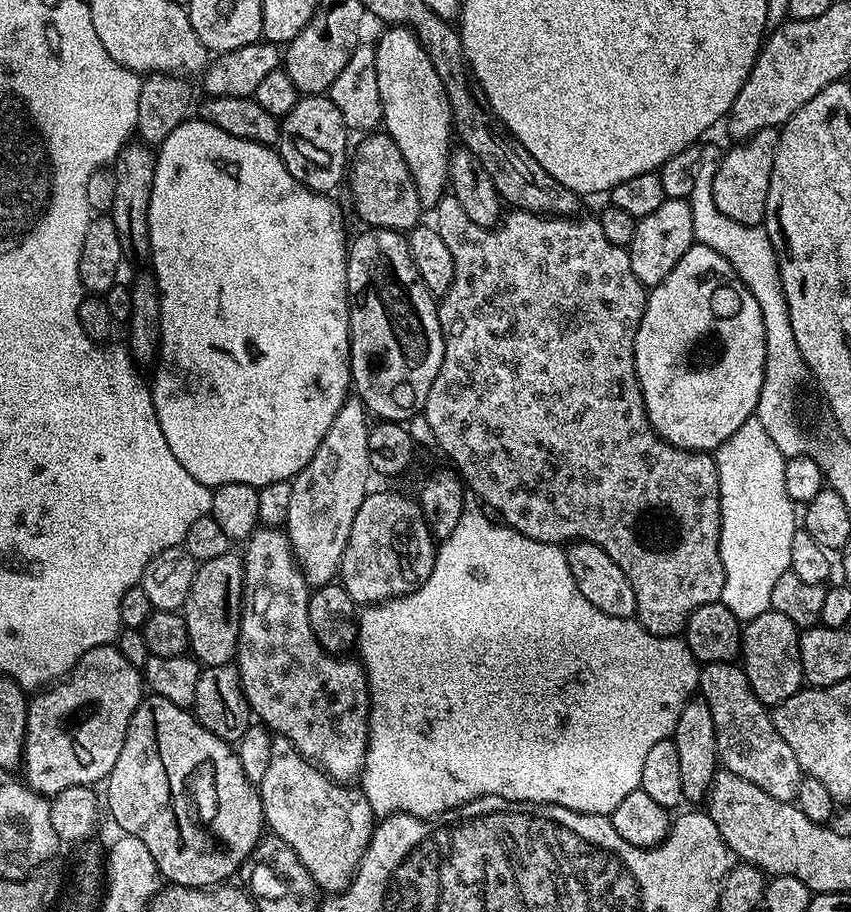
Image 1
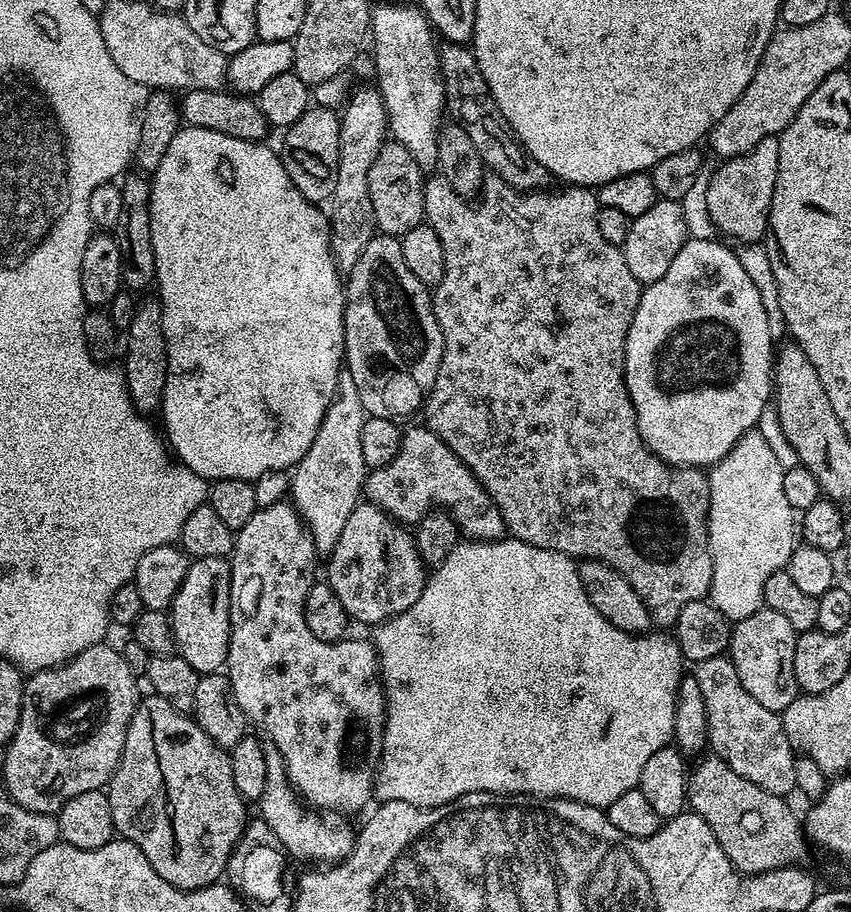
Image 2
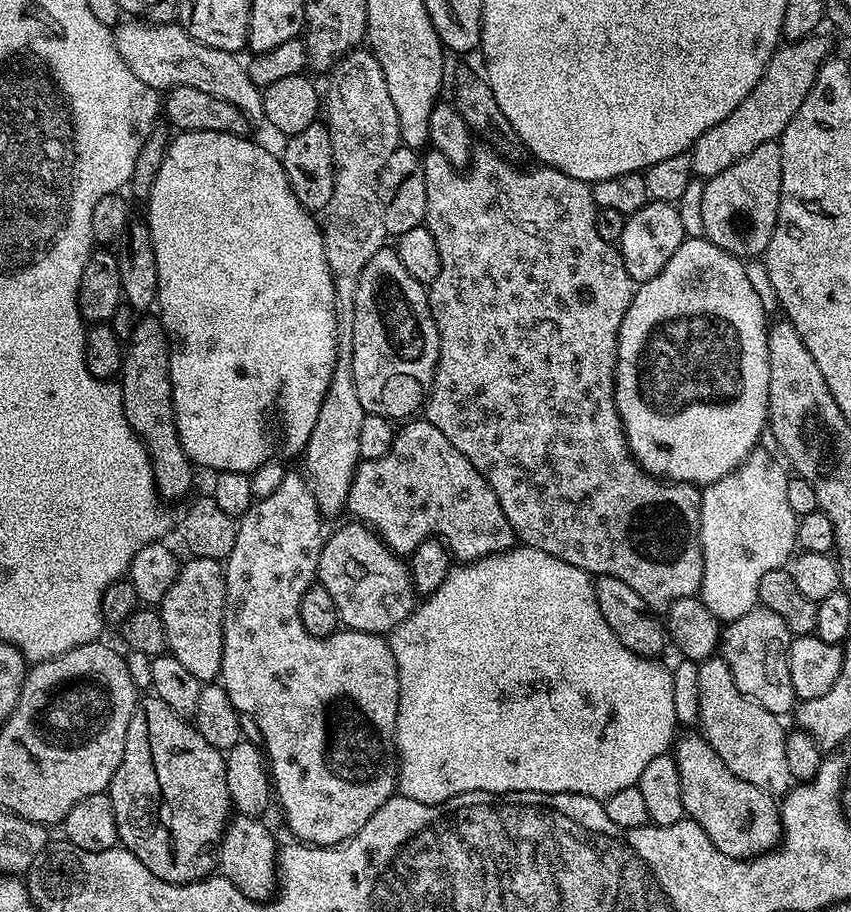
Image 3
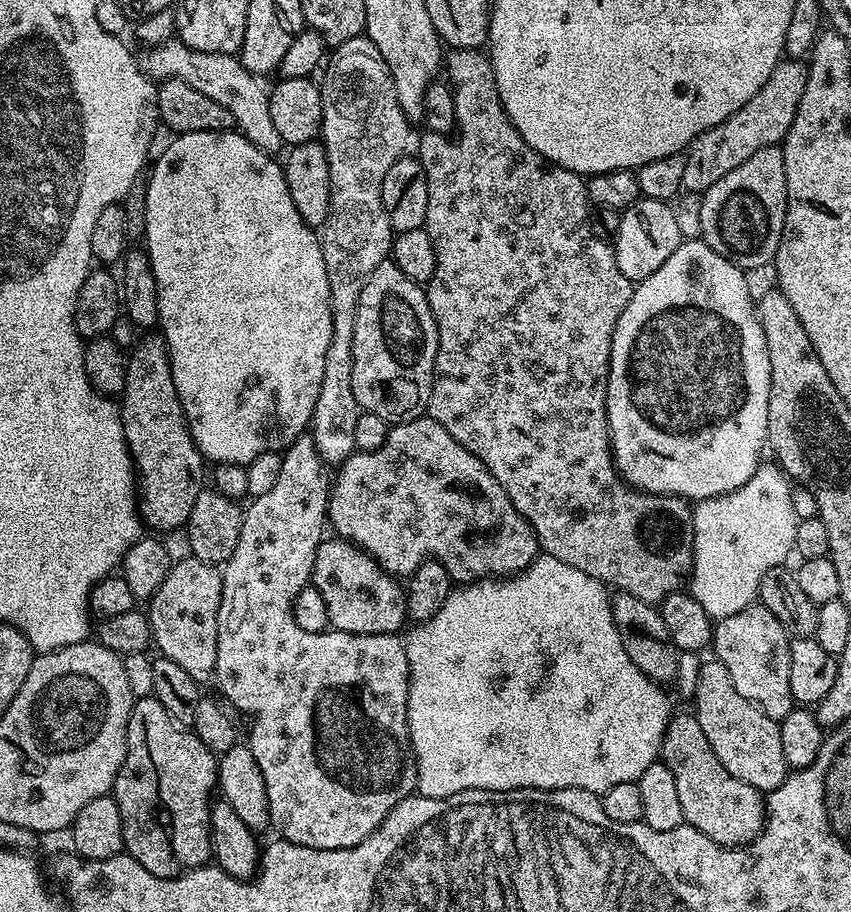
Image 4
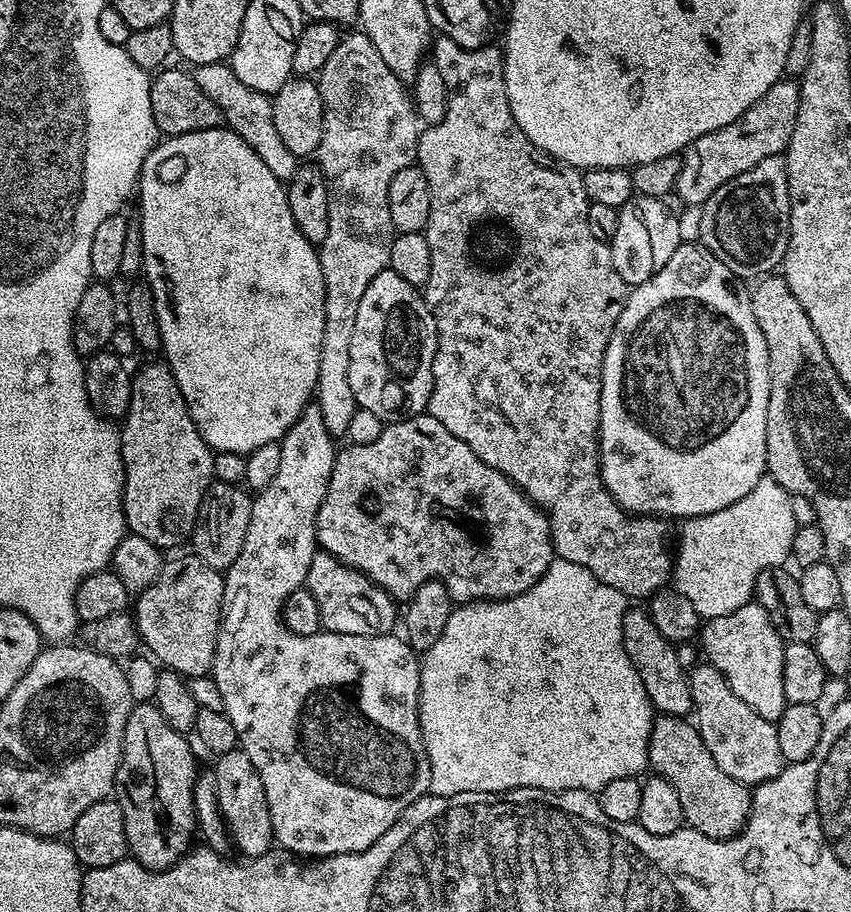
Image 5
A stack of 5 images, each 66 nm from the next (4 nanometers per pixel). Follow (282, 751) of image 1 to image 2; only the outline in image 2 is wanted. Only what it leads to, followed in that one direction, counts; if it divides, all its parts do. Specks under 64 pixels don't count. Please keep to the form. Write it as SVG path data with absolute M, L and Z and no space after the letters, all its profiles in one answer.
M266 740L263 744L266 757L265 789L260 795L258 807L260 818L274 831L277 843L293 859L316 860L312 862L339 862L345 860L352 852L354 832L347 828L347 823L327 824L321 813L305 806L295 793L285 772L284 759L274 744Z

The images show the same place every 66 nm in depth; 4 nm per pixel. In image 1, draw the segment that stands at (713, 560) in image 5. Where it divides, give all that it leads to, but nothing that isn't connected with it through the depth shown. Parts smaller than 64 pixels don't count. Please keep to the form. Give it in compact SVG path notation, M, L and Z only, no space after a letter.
M755 414L742 422L742 426L738 426L738 430L715 449L714 455L720 483L720 557L724 571L719 603L724 604L737 620L747 622L771 609L770 593L778 578L790 570L790 542L798 530L798 508L786 494L786 458L782 450L774 446L770 434L766 434Z

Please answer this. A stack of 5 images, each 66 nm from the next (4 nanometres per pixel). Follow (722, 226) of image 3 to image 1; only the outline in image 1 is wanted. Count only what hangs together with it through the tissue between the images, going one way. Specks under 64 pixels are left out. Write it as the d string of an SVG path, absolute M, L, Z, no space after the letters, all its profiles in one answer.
M775 128L758 130L749 140L739 141L723 157L719 157L716 173L712 179L714 206L726 214L726 218L734 218L734 222L743 224L760 224L766 210L766 198L770 190L770 174L774 170L774 154L780 141L779 131Z

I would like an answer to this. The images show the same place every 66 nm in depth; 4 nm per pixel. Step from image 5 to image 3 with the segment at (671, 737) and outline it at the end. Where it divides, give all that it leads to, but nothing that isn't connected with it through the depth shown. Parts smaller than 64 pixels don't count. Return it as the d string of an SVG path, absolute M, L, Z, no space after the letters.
M703 735L683 736L675 741L674 755L678 766L678 782L682 782L682 806L685 817L702 826L706 838L710 838L710 842L714 842L714 846L718 846L718 850L722 850L722 854L730 858L748 860L751 856L771 852L779 844L782 835L780 804L777 797L758 790L758 786L750 786L750 782L742 782L742 778L730 774L730 770L726 770L726 762L722 762L722 758L714 754Z

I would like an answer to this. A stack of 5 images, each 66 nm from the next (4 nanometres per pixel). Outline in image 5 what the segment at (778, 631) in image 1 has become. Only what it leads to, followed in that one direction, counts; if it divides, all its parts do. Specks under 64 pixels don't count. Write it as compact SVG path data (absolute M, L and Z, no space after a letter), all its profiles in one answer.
M749 602L738 606L730 614L722 614L722 618L704 620L698 633L698 644L702 656L726 678L730 690L754 710L754 714L762 714L762 718L773 722L780 720L789 702L786 690L782 690L782 658L786 641L780 637L774 622L770 622L770 614L762 610L762 606Z

